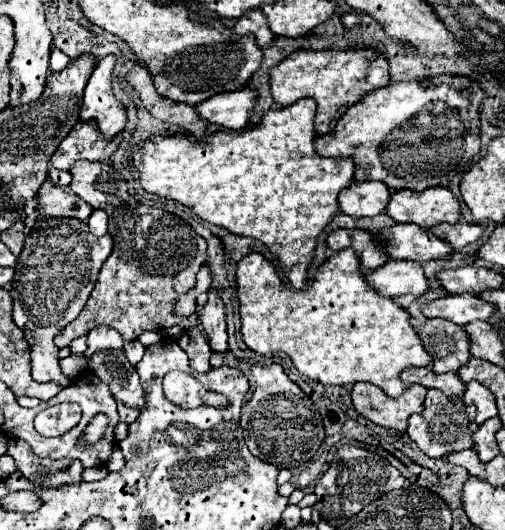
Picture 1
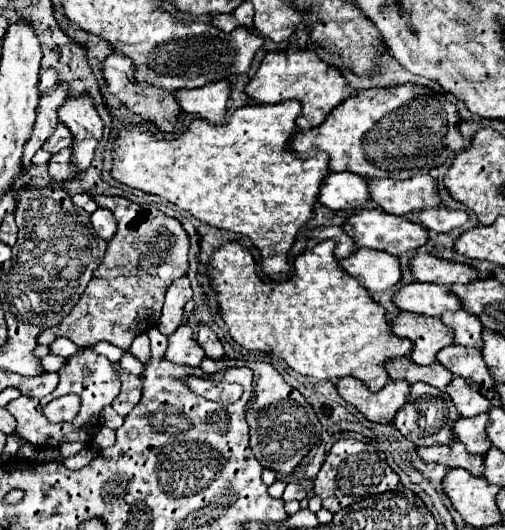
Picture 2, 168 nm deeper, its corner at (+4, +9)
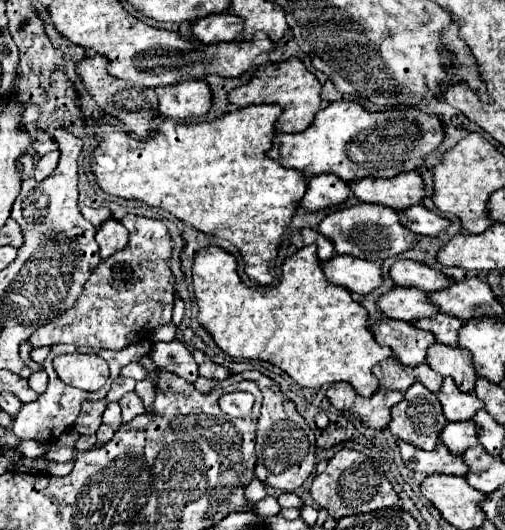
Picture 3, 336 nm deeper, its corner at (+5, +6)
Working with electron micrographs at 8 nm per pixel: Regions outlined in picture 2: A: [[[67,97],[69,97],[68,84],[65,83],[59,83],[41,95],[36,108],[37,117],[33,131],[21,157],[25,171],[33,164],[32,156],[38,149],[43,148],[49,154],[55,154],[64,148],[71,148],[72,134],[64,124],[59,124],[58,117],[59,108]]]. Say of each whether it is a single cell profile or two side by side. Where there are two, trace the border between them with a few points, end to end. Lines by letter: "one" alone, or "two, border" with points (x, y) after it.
A: two, border (58, 123), (44, 141), (43, 147)

